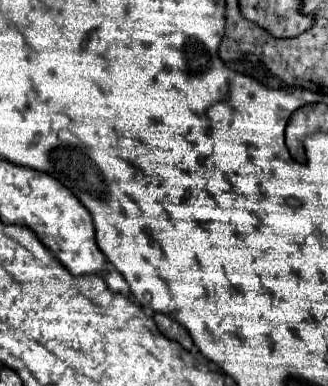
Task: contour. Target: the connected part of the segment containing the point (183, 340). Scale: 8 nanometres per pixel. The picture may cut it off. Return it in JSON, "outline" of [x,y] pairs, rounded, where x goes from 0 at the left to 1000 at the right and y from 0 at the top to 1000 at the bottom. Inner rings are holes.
{"outline":[[[473,811],[473,837],[479,837],[479,847],[485,847],[485,858],[509,873],[509,878],[521,878],[521,883],[540,883],[546,894],[558,894],[564,904],[582,904],[588,899],[588,883],[582,883],[582,873],[576,873],[576,863],[570,863],[570,852],[564,847],[552,847],[540,832],[527,832],[527,826],[515,826],[509,816],[497,816],[497,811]]]}

